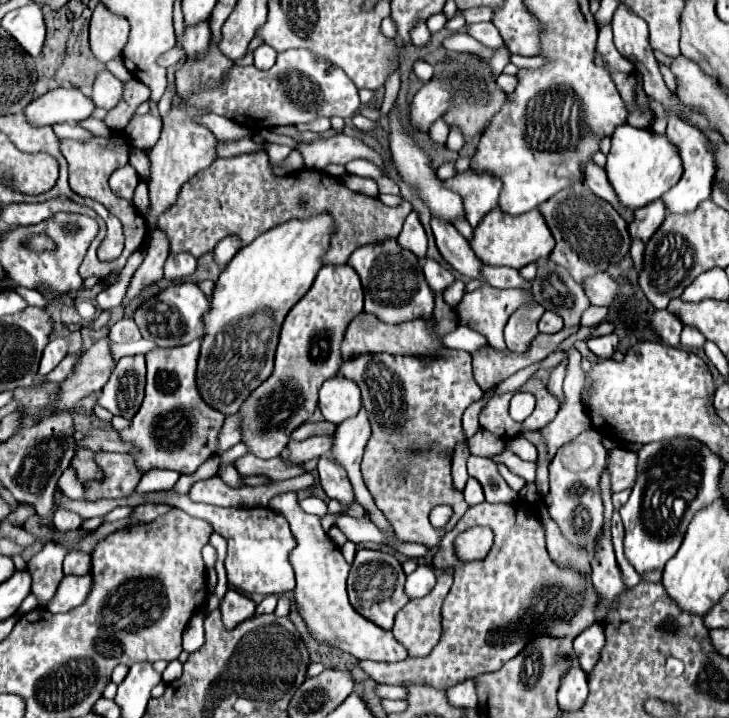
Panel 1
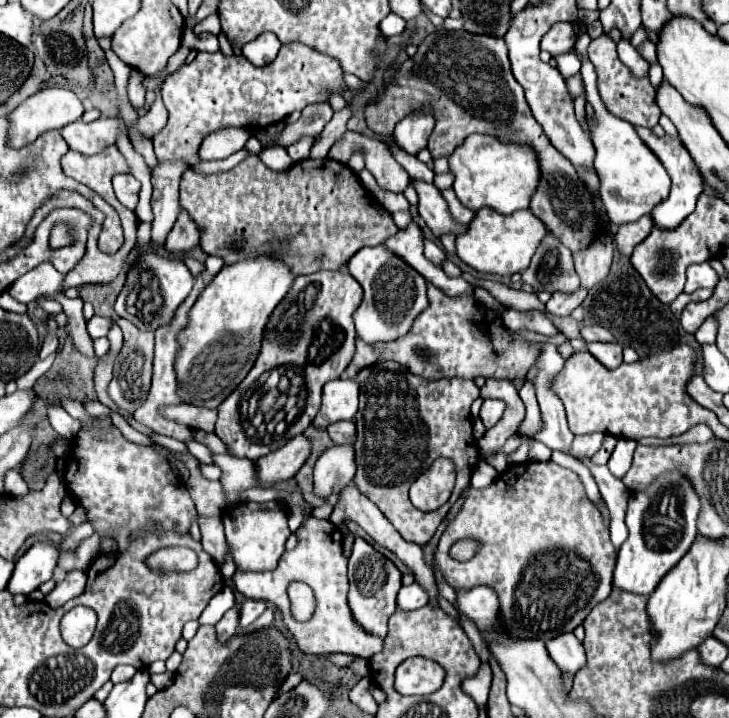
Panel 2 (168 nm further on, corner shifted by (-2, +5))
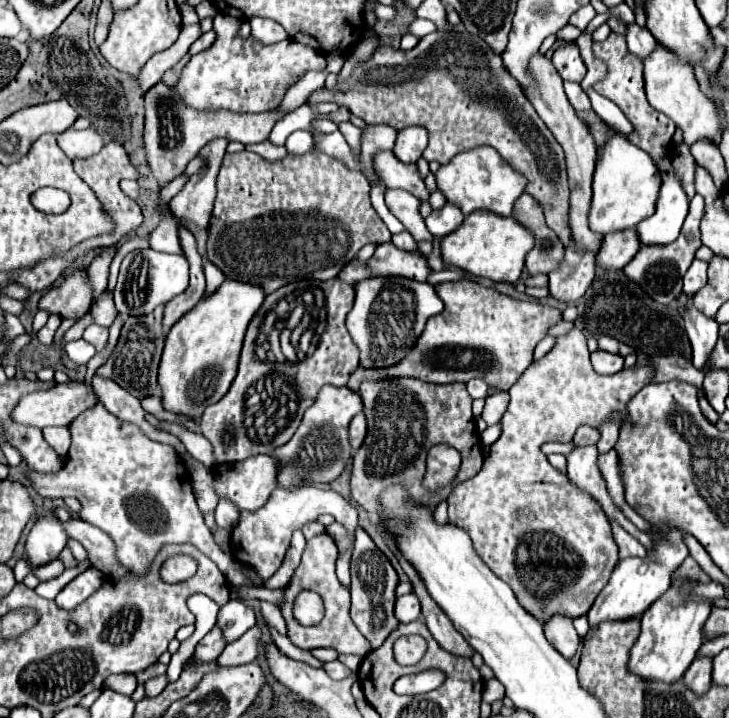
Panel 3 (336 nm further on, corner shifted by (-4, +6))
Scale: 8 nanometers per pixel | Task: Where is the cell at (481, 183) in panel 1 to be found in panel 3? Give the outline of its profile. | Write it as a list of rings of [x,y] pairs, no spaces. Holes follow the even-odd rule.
[[[447,202],[441,210],[433,210],[429,214],[425,218],[425,224],[433,236],[447,236],[461,226],[463,218],[465,216],[461,214],[461,210],[453,202]]]

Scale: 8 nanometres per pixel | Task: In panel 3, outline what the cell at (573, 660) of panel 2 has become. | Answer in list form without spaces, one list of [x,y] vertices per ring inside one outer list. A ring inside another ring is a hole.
[[[551,618],[543,628],[549,644],[553,644],[561,656],[571,660],[581,644],[581,638],[577,636],[573,622],[569,618]]]

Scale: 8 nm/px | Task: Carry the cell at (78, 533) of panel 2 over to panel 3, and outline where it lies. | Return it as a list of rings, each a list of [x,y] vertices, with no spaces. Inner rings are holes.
[[[53,560],[53,562],[45,564],[45,566],[39,566],[39,568],[33,570],[33,572],[35,572],[35,576],[41,578],[41,580],[51,580],[51,578],[63,574],[63,570],[65,570],[63,562],[55,562],[55,560]]]

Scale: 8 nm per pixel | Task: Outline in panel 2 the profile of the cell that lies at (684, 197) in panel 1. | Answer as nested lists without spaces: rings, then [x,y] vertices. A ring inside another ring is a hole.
[[[635,125],[635,131],[639,131],[639,137],[643,139],[643,143],[647,143],[647,147],[651,147],[651,151],[655,151],[655,157],[663,163],[663,167],[667,169],[667,173],[671,175],[671,193],[669,197],[659,203],[659,207],[655,207],[651,211],[651,219],[655,223],[655,227],[661,227],[661,229],[675,229],[693,209],[695,209],[695,203],[697,203],[697,197],[701,195],[703,191],[703,181],[693,165],[693,159],[689,155],[689,151],[683,147],[681,141],[675,141],[671,139],[669,135],[665,135],[663,139],[657,137],[651,129],[647,127],[639,127]]]

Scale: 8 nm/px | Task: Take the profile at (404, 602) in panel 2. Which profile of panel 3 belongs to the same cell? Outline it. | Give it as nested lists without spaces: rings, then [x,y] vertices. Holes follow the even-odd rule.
[[[413,592],[397,598],[395,616],[397,616],[399,622],[403,622],[403,624],[413,622],[413,620],[419,618],[419,614],[421,614],[421,604],[419,604],[419,598]]]

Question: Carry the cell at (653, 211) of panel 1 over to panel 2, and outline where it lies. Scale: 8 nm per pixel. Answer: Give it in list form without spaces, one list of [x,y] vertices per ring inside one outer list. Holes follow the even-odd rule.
[[[643,215],[643,219],[635,221],[635,223],[625,223],[619,225],[615,231],[615,245],[619,249],[621,255],[631,255],[635,245],[641,243],[653,229],[653,221],[649,215]]]

